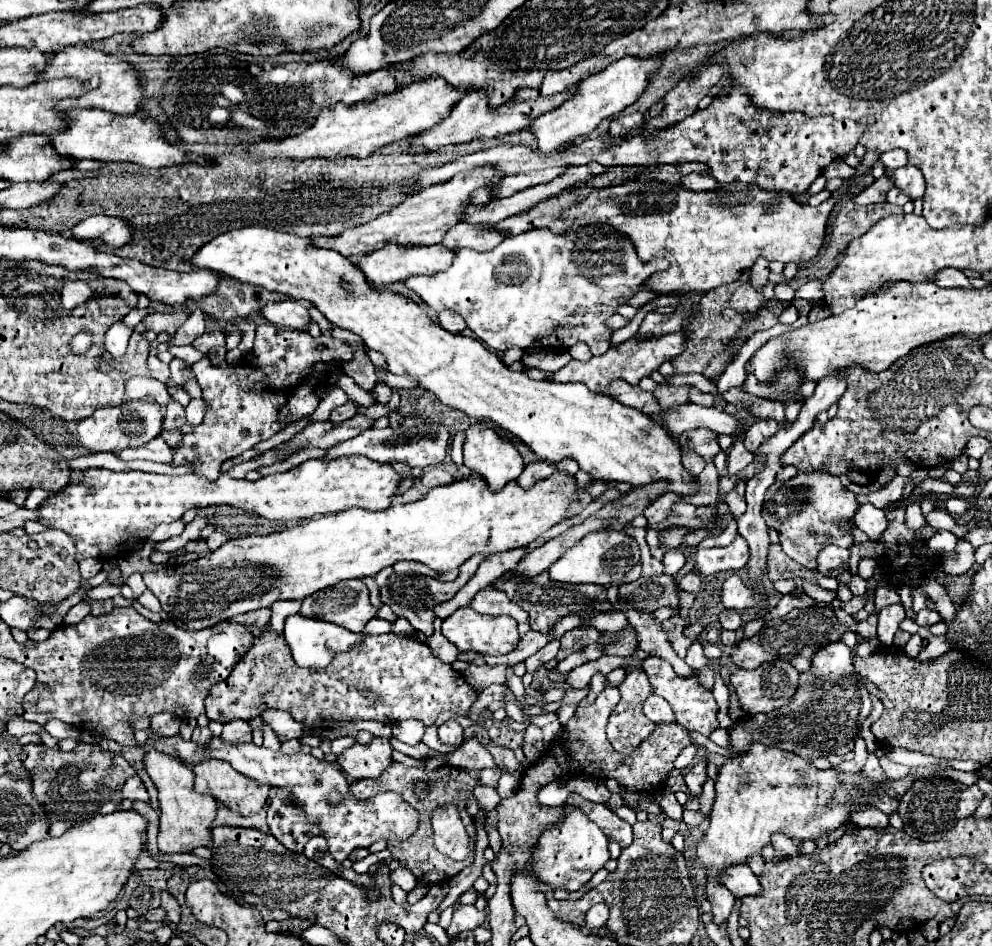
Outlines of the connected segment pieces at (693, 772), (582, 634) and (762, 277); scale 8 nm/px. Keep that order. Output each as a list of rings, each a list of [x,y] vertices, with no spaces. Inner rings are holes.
[[[700,761],[696,765],[692,765],[692,769],[684,775],[684,781],[686,781],[686,787],[690,791],[692,797],[700,797],[702,793],[702,785],[706,781],[706,763]]]
[[[582,625],[582,627],[576,627],[572,631],[566,631],[560,639],[560,651],[556,655],[556,659],[566,659],[568,655],[572,655],[574,651],[584,651],[590,643],[596,643],[598,637],[602,635],[602,631],[590,627],[590,625]]]
[[[758,259],[752,265],[752,285],[754,287],[762,287],[768,283],[768,275],[770,275],[770,267],[768,267],[768,259]]]

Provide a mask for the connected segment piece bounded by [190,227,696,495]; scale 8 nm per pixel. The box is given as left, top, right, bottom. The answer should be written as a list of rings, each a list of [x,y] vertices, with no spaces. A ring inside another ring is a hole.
[[[242,227],[228,233],[218,235],[200,251],[196,251],[190,261],[196,267],[220,271],[226,277],[234,277],[238,281],[260,285],[268,291],[276,291],[294,299],[308,299],[320,313],[336,327],[348,329],[356,333],[368,349],[374,349],[384,355],[388,371],[394,375],[408,375],[420,383],[422,389],[434,393],[444,405],[466,413],[472,419],[490,419],[500,429],[518,437],[524,445],[528,445],[538,459],[548,463],[560,463],[564,457],[574,459],[582,471],[602,481],[626,481],[632,487],[652,483],[656,479],[668,479],[668,491],[680,495],[694,495],[696,479],[682,467],[680,447],[668,435],[664,427],[658,427],[650,421],[648,415],[638,409],[626,407],[614,401],[608,395],[592,393],[584,383],[554,383],[554,381],[534,381],[526,377],[522,371],[510,371],[500,357],[488,351],[478,339],[454,335],[444,331],[440,325],[434,325],[426,311],[414,301],[386,291],[374,289],[366,283],[364,273],[344,255],[332,249],[312,247],[310,239],[302,239],[284,231],[268,229],[268,227]]]

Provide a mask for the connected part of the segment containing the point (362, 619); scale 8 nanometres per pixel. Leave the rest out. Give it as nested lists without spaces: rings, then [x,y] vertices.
[[[350,579],[304,599],[300,615],[322,619],[356,633],[362,631],[372,617],[376,617],[376,609],[370,605],[364,581]]]

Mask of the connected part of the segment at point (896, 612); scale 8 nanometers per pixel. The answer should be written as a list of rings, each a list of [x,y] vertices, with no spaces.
[[[890,605],[878,613],[878,639],[884,647],[892,645],[892,639],[898,631],[898,625],[904,621],[904,607]]]

